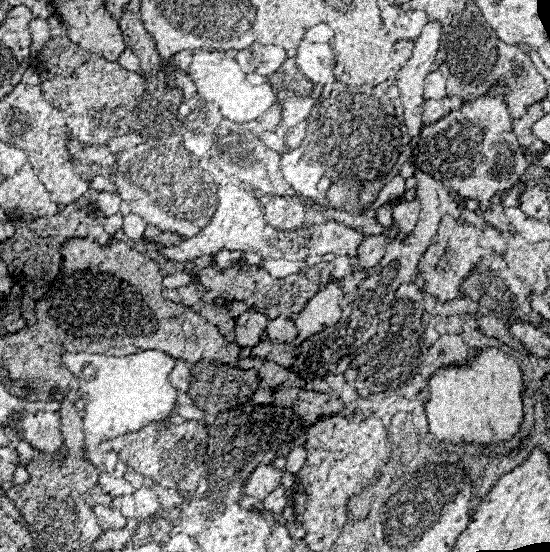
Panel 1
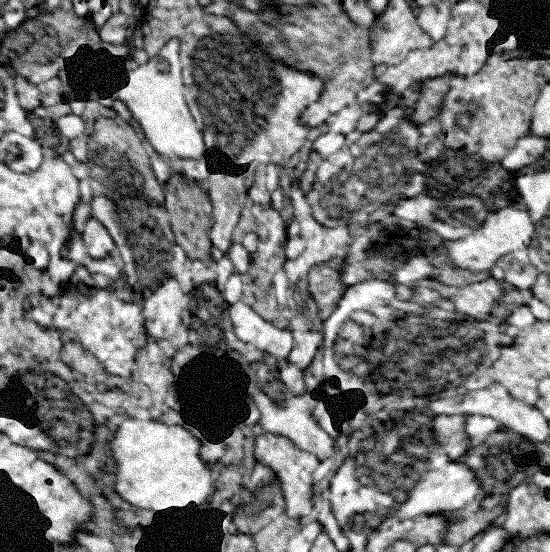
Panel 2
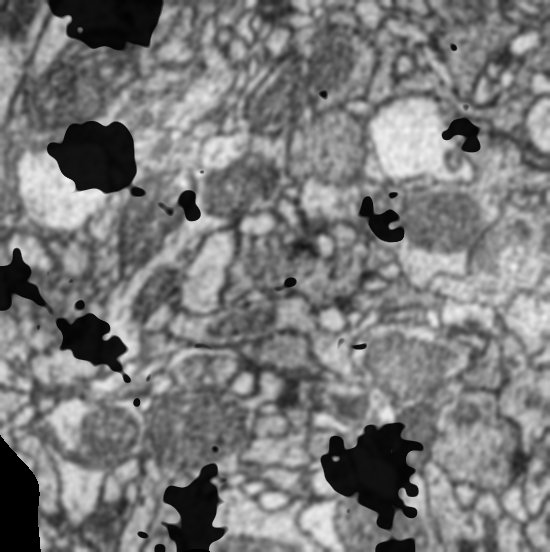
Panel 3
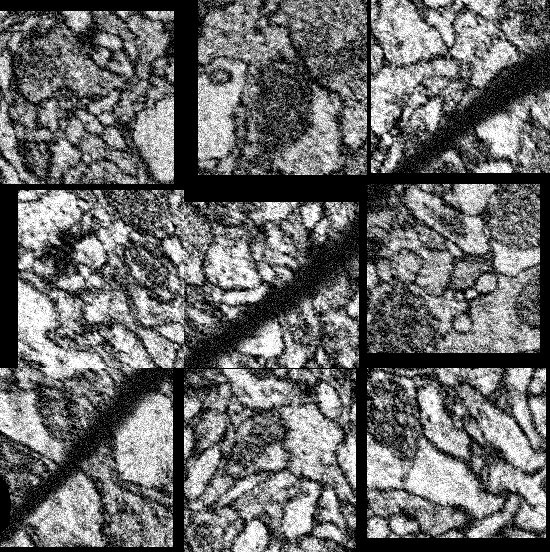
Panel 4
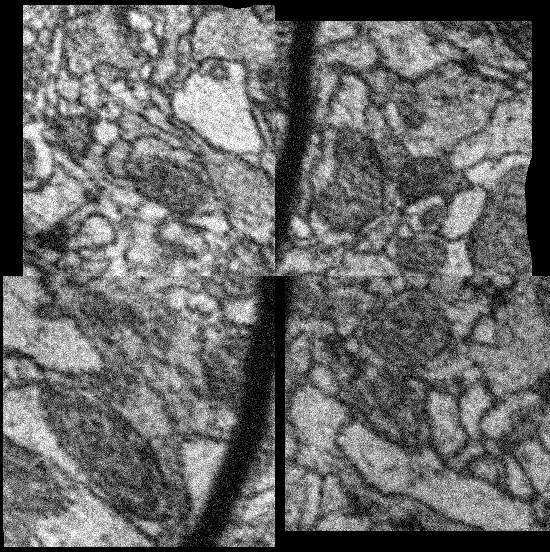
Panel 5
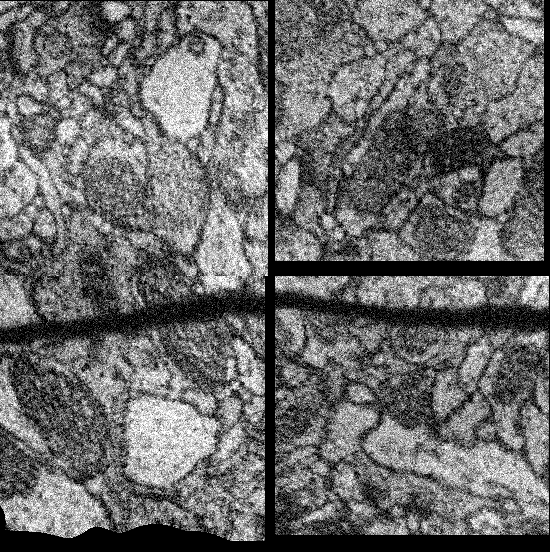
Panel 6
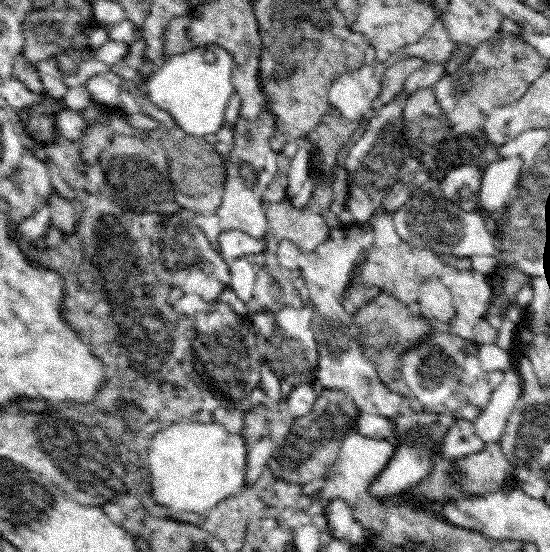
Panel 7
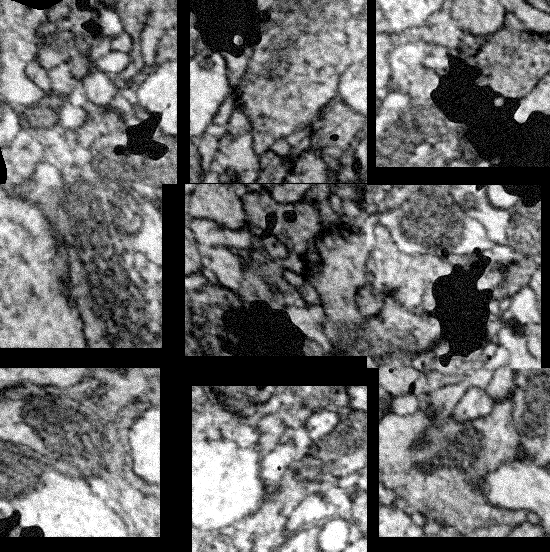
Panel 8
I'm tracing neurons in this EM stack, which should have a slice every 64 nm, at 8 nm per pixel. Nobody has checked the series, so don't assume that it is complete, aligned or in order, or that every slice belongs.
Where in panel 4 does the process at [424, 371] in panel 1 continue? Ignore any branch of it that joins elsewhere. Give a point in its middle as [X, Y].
[190, 406]

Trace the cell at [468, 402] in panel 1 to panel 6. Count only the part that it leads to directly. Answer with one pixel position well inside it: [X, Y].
[166, 440]

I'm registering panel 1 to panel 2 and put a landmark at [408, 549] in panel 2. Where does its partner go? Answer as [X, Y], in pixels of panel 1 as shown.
[542, 121]

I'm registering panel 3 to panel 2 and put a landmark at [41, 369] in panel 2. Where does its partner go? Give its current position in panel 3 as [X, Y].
[137, 54]

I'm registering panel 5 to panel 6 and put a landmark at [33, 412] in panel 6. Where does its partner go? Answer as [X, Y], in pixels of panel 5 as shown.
[74, 444]

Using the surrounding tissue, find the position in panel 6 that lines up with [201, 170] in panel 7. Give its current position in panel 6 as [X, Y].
[184, 181]

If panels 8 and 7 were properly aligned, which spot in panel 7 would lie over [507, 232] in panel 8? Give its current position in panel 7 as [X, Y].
[503, 229]

